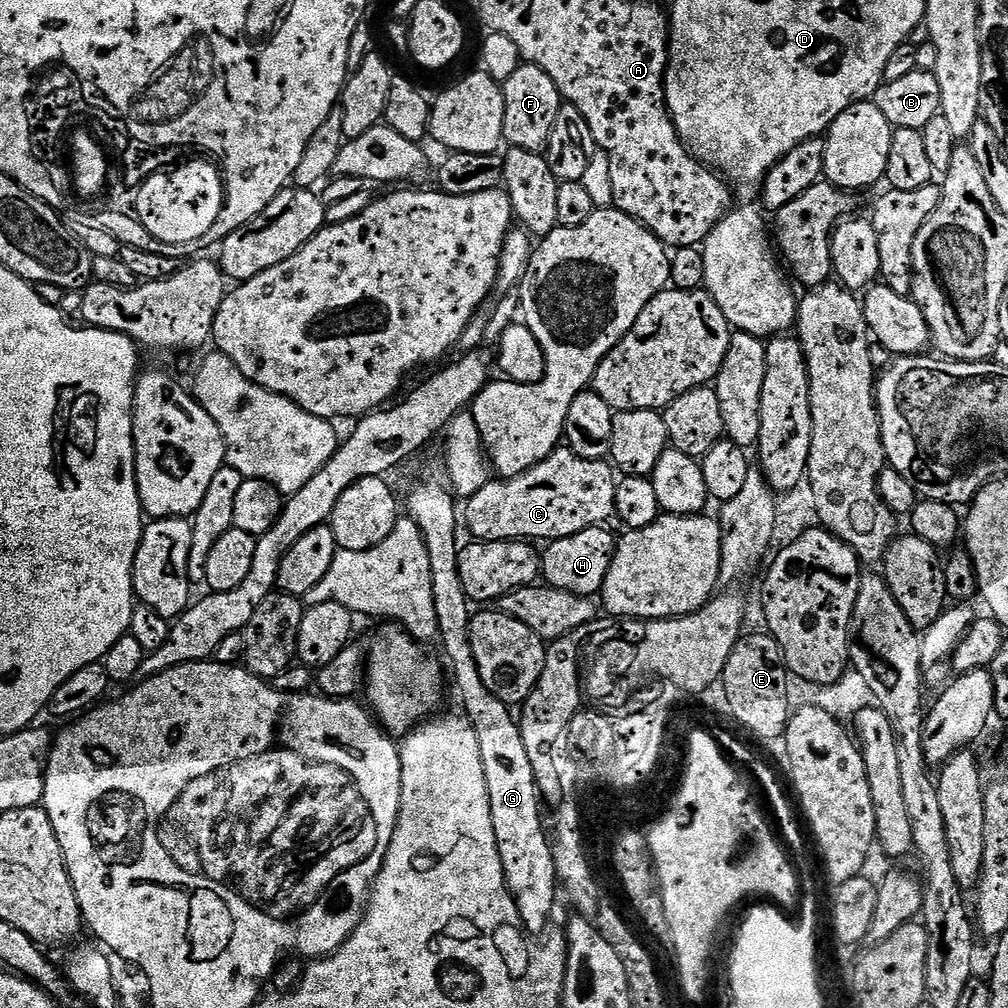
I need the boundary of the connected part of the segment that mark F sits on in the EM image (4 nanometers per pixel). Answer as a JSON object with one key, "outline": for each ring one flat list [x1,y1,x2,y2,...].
{"outline":[[527,62,511,74,502,84,504,89,504,138,511,147,526,152,543,153,552,138,554,124,562,107,562,97,558,86,538,66]]}

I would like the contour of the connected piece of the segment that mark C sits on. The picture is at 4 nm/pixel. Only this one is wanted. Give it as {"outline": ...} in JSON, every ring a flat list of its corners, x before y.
{"outline":[[561,446,543,460,541,464,536,464,528,472,523,472,520,476,513,478,492,478,489,479,486,486,482,486,482,490,478,490,478,494,467,497,466,504,468,504,468,528,472,531,471,539,479,542,485,540,486,542,502,542,503,540,523,540,525,542,537,542,536,540,544,540,543,542,551,542,554,540,561,540,567,536,578,534,587,528,594,528,597,526,607,525,608,519,613,519,616,516,616,486,618,483,617,473,614,471,613,465,607,459,602,460,587,460,579,457,578,454,572,452,568,446]]}

